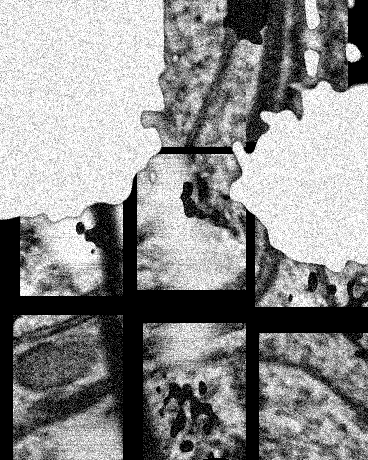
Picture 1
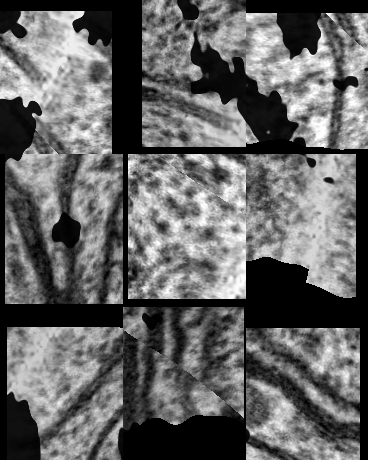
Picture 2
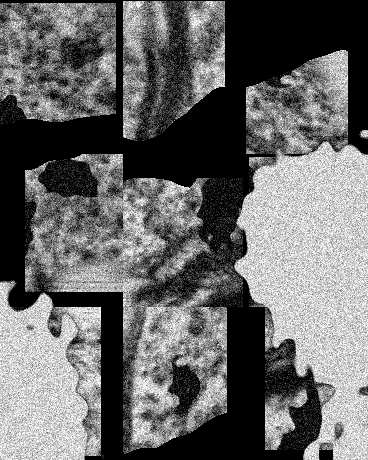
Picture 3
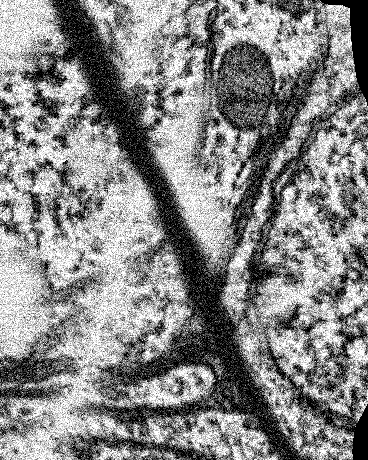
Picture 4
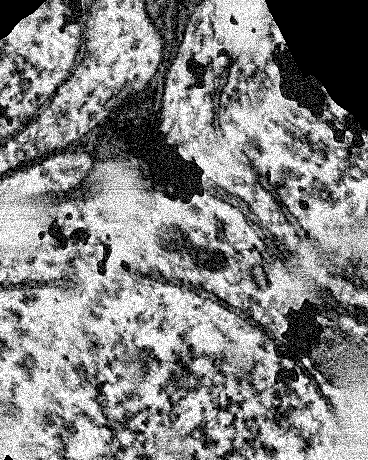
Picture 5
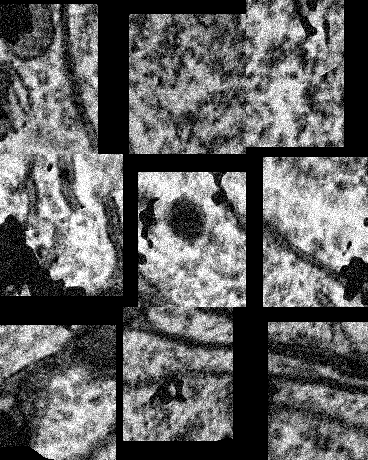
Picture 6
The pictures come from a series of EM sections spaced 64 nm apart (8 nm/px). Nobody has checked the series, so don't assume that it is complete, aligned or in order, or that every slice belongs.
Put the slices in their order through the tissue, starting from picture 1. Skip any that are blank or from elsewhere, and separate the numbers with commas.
1, 2, 3, 4, 5, 6

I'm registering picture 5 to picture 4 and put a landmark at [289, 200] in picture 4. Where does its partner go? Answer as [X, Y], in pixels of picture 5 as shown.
[330, 251]

